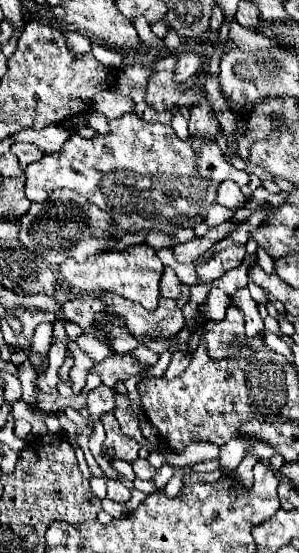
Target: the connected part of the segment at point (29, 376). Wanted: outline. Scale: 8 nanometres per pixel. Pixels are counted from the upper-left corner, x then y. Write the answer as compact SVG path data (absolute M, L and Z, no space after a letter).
M24 361L24 363L20 365L20 375L18 375L18 379L20 379L20 383L22 383L22 399L24 399L32 409L36 409L34 387L36 387L38 375L36 375L34 367L30 365L30 361Z

